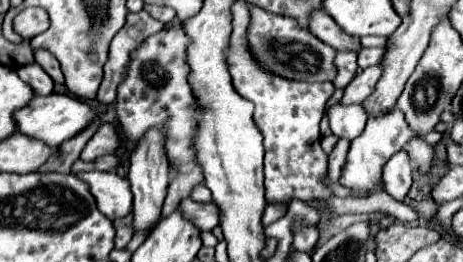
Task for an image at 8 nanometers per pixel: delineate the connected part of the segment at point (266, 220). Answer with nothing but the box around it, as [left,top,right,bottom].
[262,203,287,227]

